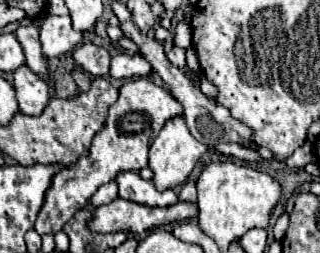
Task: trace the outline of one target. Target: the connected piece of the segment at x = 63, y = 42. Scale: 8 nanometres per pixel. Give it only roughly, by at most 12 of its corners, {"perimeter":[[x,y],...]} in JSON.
{"perimeter":[[69,16],[41,24],[43,56],[57,58],[83,40]]}

